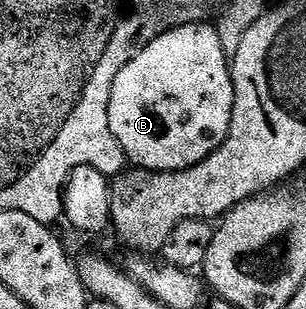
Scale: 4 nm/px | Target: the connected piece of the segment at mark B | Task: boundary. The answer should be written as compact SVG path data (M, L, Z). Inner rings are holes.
M188 23L181 27L171 27L168 31L163 31L154 36L149 43L145 44L135 54L133 59L122 66L120 73L114 78L112 93L110 94L110 104L108 105L108 121L116 141L124 149L127 160L131 164L147 171L183 171L185 167L194 167L198 163L204 162L213 151L226 139L226 134L232 121L232 105L234 104L234 90L232 89L232 77L230 76L230 64L228 62L228 51L222 48L222 39L213 31L213 26Z

